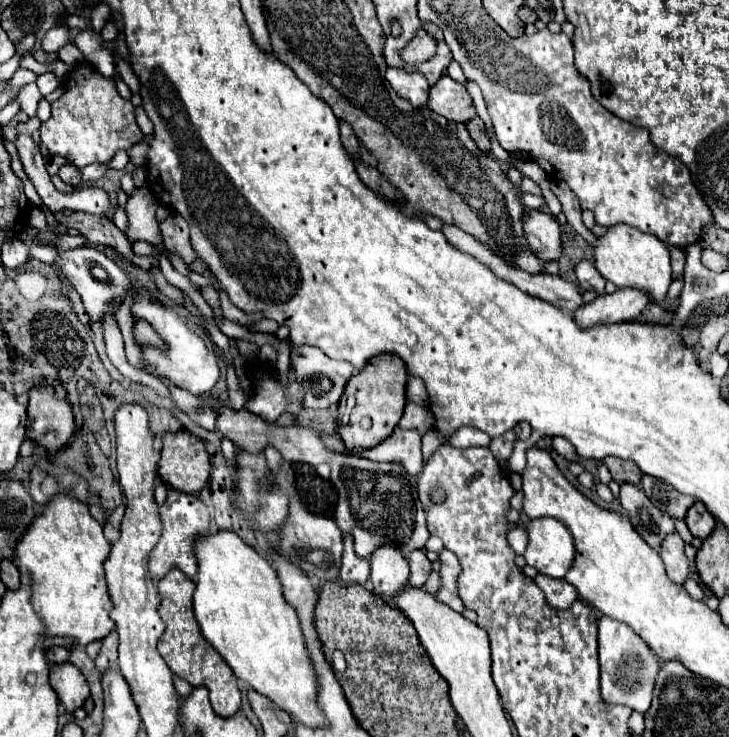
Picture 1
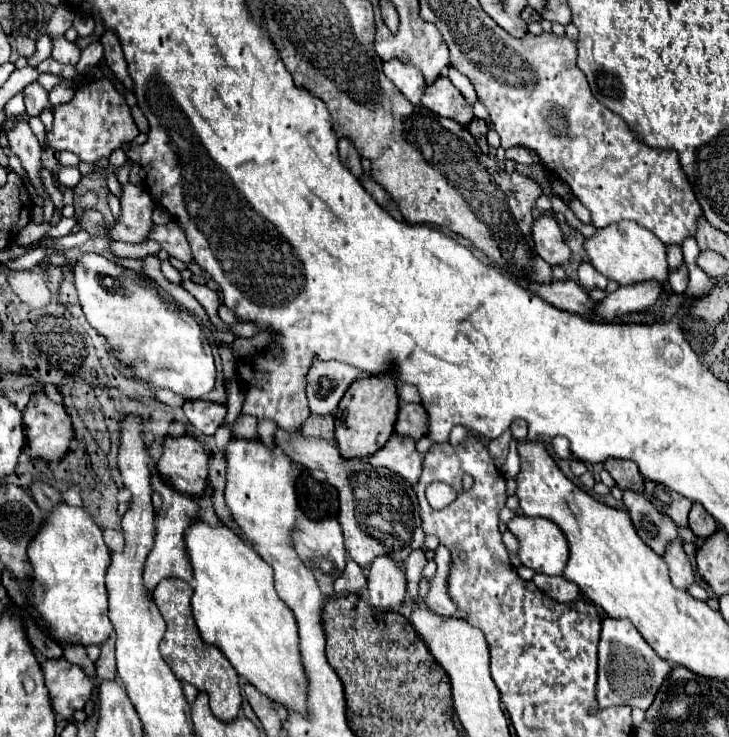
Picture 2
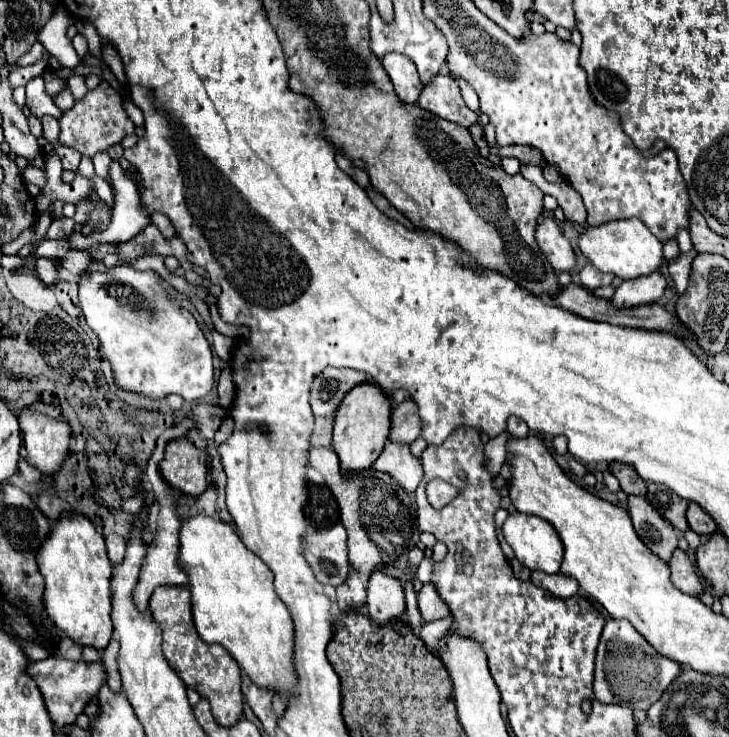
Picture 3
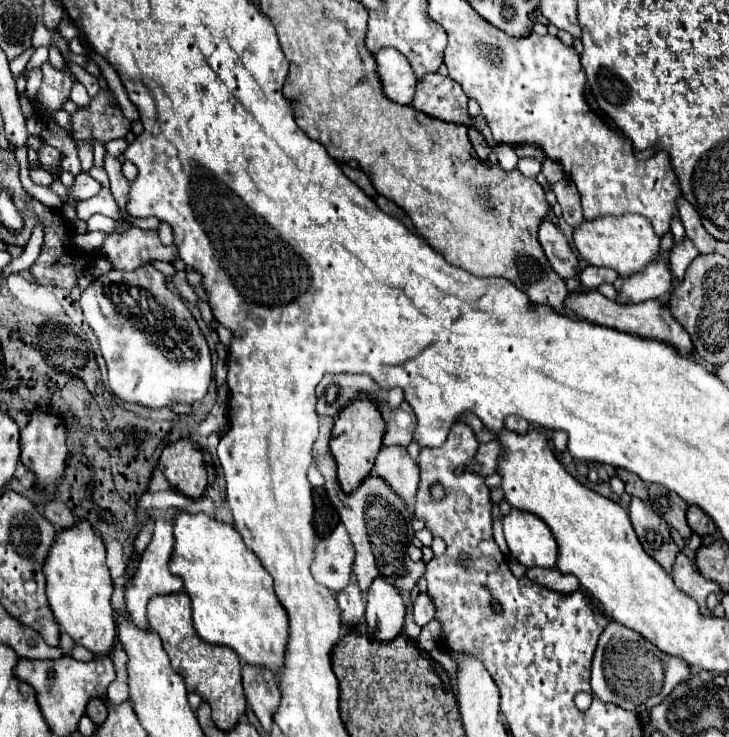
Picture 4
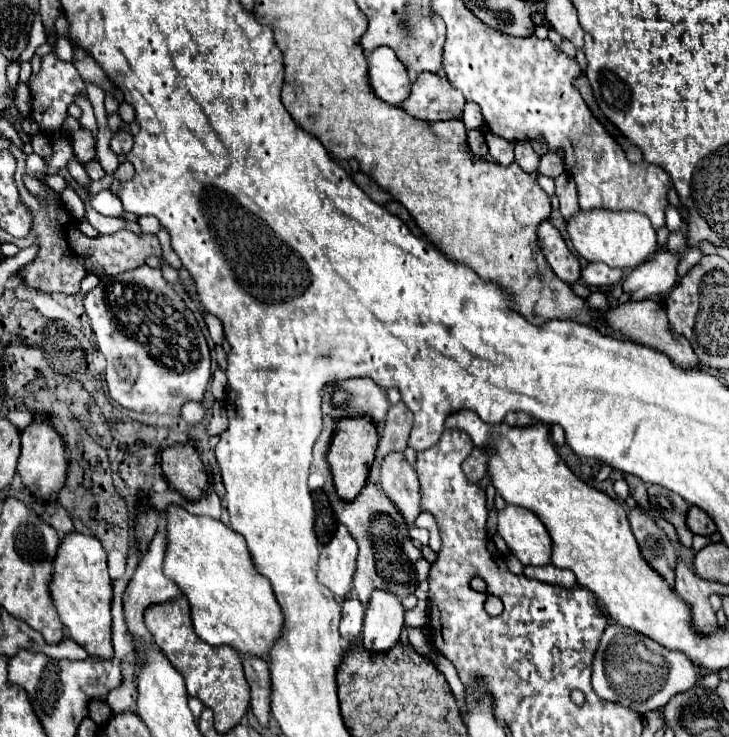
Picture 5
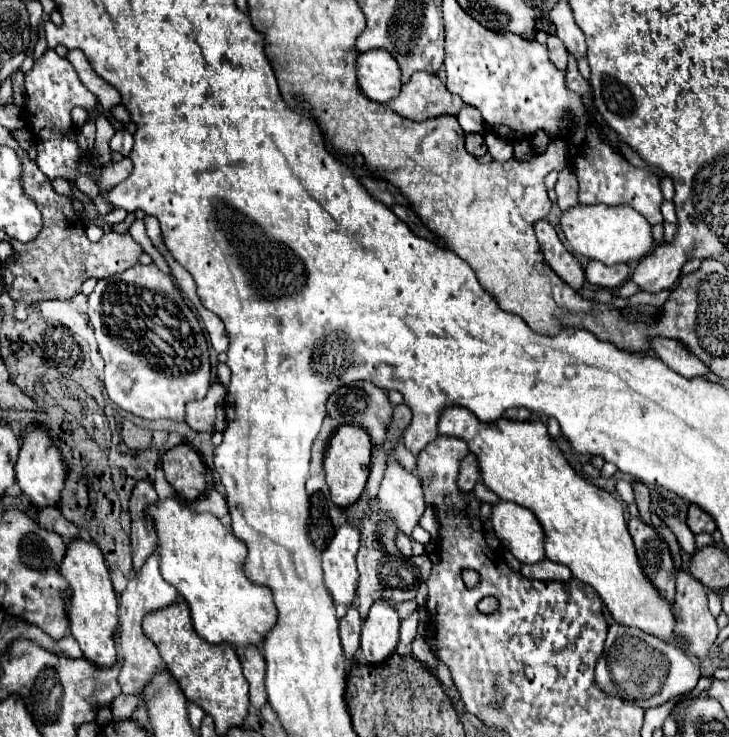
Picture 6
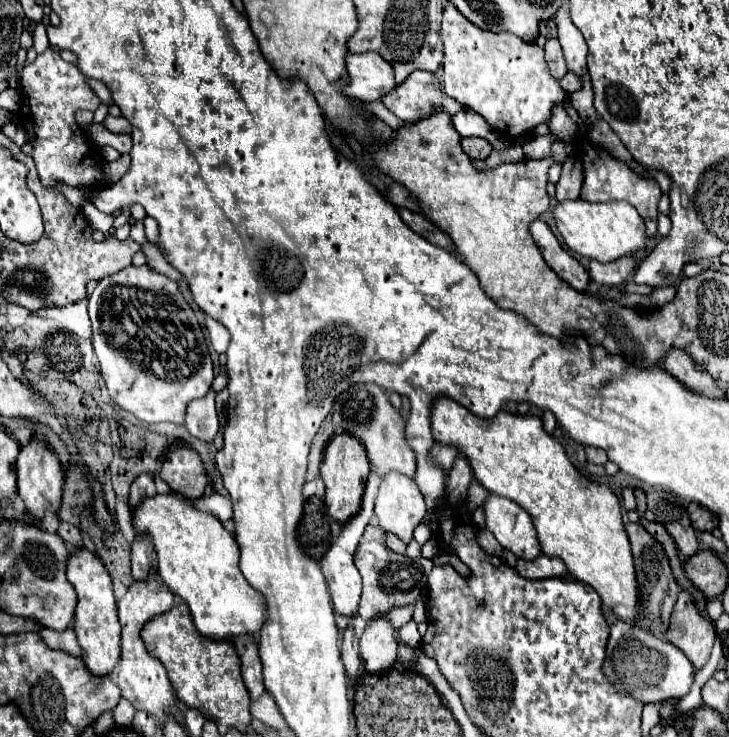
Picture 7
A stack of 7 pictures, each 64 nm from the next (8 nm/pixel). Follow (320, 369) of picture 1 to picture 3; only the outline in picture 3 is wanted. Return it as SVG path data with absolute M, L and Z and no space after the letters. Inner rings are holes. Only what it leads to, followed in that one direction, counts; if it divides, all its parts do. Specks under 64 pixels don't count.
M328 366L320 372L310 388L310 404L314 416L330 416L340 406L344 394L360 382L372 380L368 374L350 368L332 368Z

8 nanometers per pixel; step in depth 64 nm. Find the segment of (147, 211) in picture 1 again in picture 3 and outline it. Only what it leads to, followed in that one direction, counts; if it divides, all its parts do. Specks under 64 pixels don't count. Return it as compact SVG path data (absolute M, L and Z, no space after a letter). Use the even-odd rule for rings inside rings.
M118 162L110 164L110 176L112 176L112 190L114 190L114 210L112 210L112 222L104 232L80 236L72 234L68 238L70 248L82 250L96 242L128 242L140 234L150 224L150 214L140 206L140 190L138 186L124 174Z

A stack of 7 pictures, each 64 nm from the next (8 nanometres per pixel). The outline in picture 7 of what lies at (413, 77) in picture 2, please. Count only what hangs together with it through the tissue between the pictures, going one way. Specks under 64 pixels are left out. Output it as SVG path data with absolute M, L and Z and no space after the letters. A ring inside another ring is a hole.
M378 52L348 54L346 70L350 76L350 84L344 88L344 94L360 102L382 100L382 96L396 88L392 64Z

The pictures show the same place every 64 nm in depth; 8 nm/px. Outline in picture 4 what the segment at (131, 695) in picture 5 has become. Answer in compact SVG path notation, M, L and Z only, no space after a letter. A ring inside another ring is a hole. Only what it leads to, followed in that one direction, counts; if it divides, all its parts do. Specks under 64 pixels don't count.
M116 672L116 680L108 686L108 698L114 702L128 700L128 678L126 678L126 674Z

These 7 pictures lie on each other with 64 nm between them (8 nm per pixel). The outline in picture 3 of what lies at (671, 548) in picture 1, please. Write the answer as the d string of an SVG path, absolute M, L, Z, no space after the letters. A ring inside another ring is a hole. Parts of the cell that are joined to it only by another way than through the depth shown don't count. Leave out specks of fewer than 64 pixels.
M680 548L674 550L668 566L672 570L672 584L678 590L688 592L688 594L694 594L694 596L698 596L698 594L704 592L704 586L702 586L698 574L696 574L692 562L688 560L688 556Z

